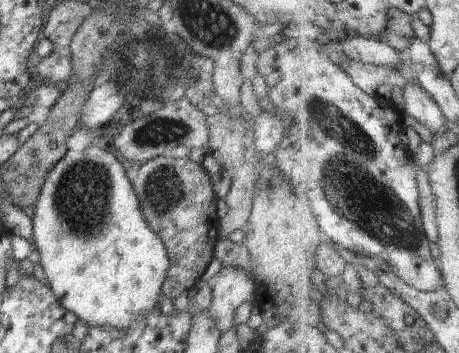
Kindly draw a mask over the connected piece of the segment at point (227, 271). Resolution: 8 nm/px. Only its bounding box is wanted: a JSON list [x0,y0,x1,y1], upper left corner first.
[207,266,256,334]

